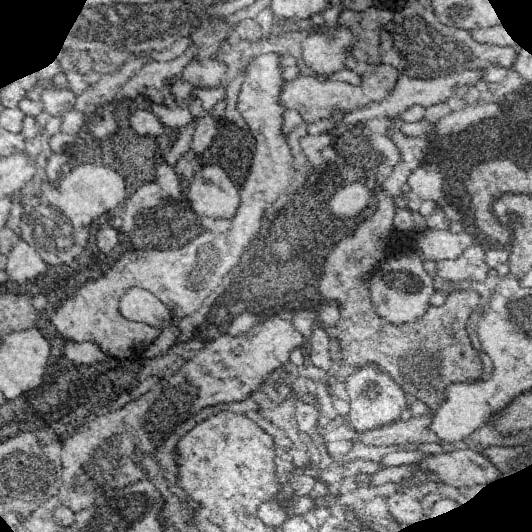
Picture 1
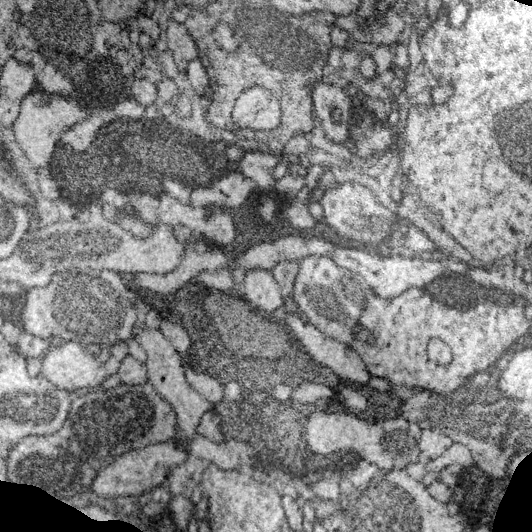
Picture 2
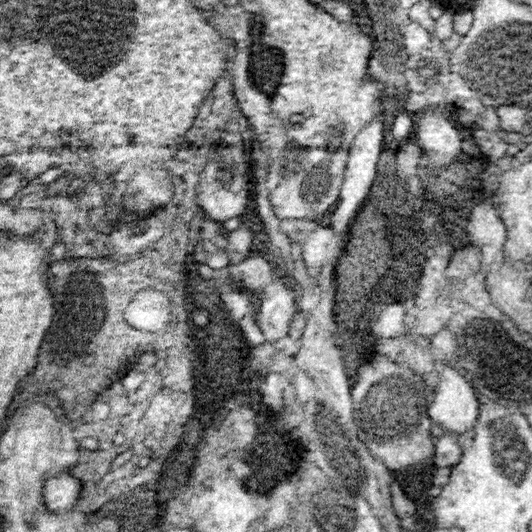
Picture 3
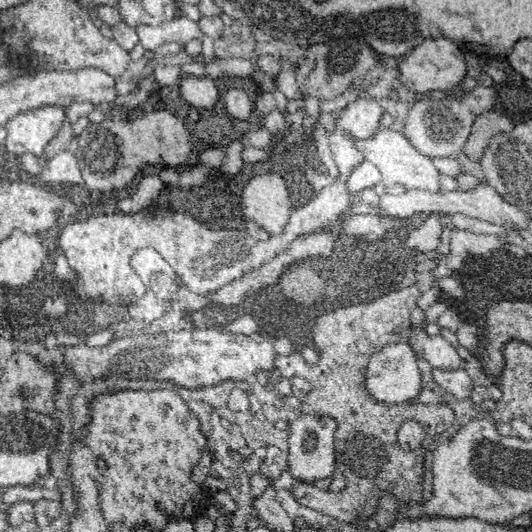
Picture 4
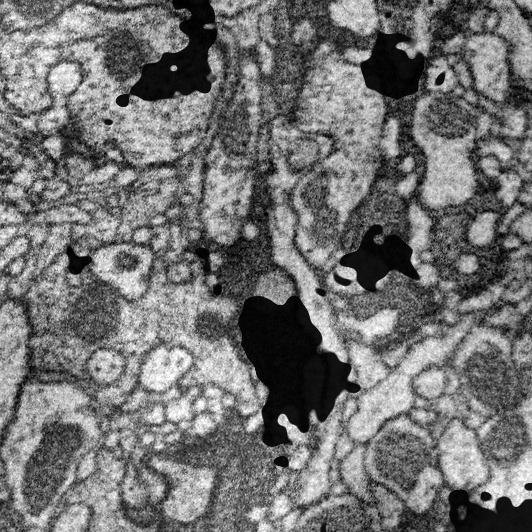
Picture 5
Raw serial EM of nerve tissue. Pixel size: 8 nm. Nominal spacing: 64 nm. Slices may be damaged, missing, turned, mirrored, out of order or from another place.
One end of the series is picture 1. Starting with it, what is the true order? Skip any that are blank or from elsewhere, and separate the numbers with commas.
1, 4, 5, 2, 3

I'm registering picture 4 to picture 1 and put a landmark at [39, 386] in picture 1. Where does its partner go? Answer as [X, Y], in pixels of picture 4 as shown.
[21, 285]

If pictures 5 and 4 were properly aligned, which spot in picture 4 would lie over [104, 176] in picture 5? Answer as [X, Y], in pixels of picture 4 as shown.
[228, 476]

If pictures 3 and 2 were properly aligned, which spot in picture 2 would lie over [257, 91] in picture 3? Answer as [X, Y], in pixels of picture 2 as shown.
[433, 274]

